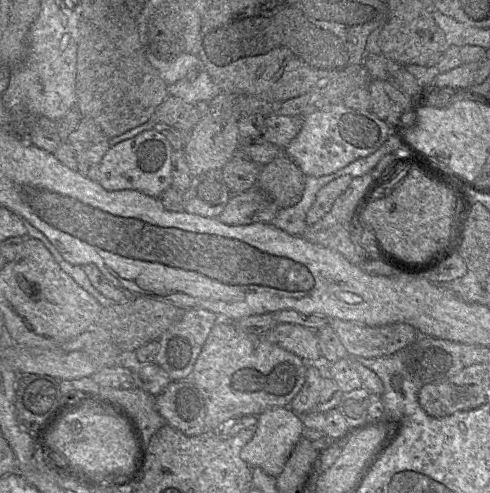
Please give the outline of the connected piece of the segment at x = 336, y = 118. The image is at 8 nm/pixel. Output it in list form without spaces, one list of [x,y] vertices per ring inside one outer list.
[[[331,103],[303,117],[297,136],[286,146],[284,155],[293,160],[305,176],[326,176],[346,167],[359,158],[375,152],[392,134],[397,138],[399,129],[374,115],[370,110],[355,110],[343,103]]]

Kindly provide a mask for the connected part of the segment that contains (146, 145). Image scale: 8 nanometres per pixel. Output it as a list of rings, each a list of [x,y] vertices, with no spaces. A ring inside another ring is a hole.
[[[154,128],[146,130],[108,149],[100,163],[97,182],[108,191],[137,190],[158,198],[172,186],[172,152],[173,148],[165,136]]]

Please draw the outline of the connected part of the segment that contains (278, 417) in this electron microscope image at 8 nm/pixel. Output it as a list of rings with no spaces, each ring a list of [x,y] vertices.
[[[290,407],[266,410],[258,416],[253,438],[241,450],[241,458],[252,467],[260,467],[268,475],[278,477],[297,442],[303,436],[303,422]]]

